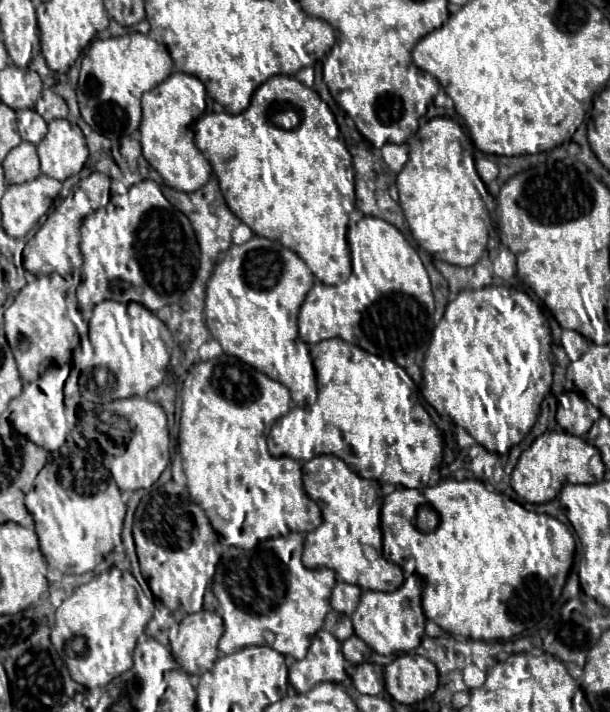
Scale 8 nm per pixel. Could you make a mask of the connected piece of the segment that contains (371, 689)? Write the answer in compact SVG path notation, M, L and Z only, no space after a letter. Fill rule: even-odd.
M370 662L358 664L352 682L360 694L380 694L384 690L382 670Z

